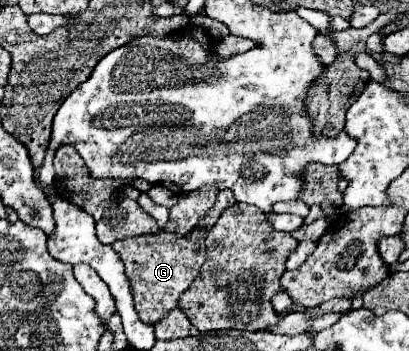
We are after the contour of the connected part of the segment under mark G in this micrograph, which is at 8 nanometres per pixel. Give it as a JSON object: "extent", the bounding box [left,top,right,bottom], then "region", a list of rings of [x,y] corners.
{"extent":[111,189,237,325],"region":[[[223,189],[223,191],[219,191],[217,201],[207,215],[207,221],[201,223],[199,227],[195,227],[185,237],[177,237],[173,233],[161,231],[157,235],[139,235],[139,237],[121,239],[111,245],[125,263],[125,273],[127,273],[127,279],[131,281],[131,287],[133,287],[135,309],[137,309],[143,323],[153,325],[163,315],[167,315],[171,309],[177,309],[177,301],[179,301],[181,293],[193,283],[193,279],[199,275],[199,271],[205,263],[207,255],[205,255],[203,241],[207,237],[207,231],[217,223],[221,213],[235,203],[237,201],[235,201],[233,193]]]}

